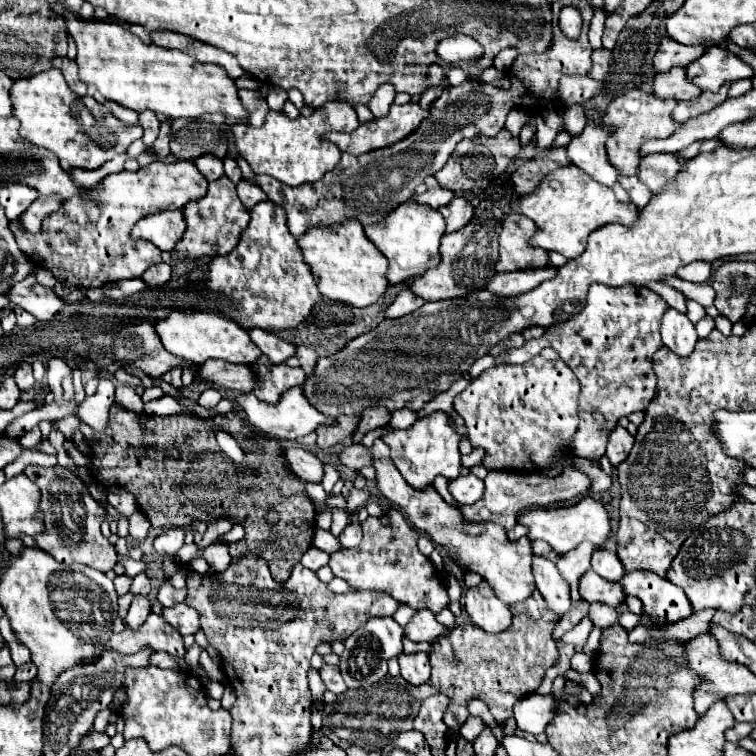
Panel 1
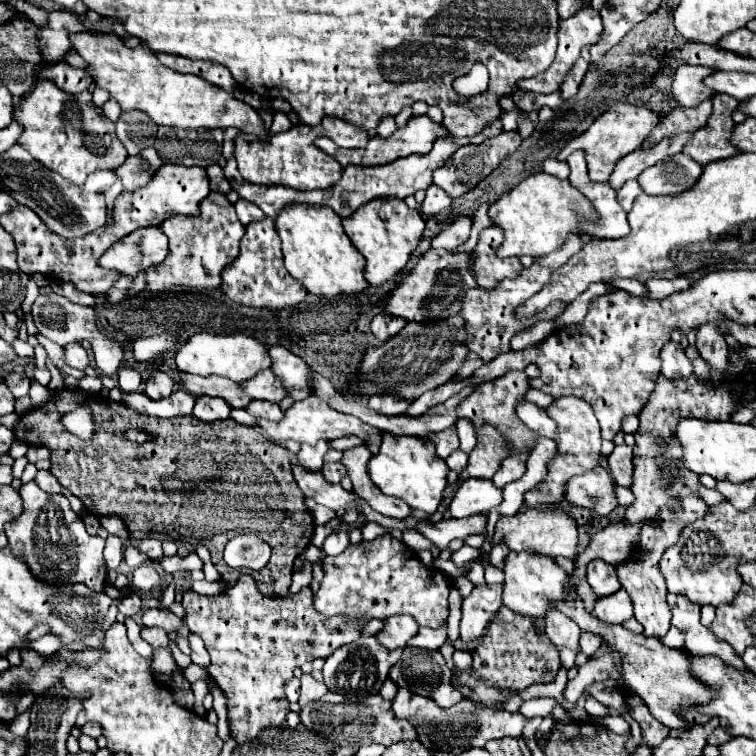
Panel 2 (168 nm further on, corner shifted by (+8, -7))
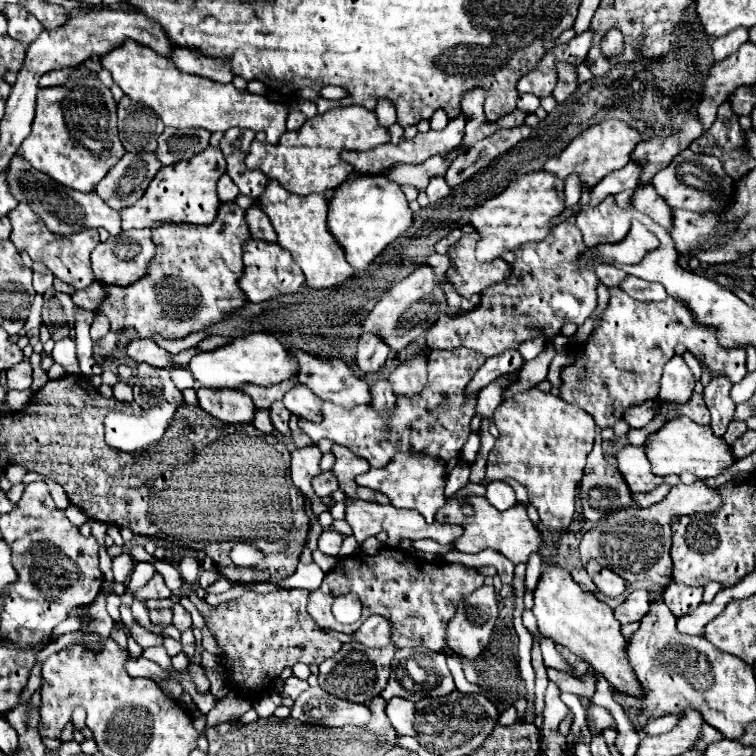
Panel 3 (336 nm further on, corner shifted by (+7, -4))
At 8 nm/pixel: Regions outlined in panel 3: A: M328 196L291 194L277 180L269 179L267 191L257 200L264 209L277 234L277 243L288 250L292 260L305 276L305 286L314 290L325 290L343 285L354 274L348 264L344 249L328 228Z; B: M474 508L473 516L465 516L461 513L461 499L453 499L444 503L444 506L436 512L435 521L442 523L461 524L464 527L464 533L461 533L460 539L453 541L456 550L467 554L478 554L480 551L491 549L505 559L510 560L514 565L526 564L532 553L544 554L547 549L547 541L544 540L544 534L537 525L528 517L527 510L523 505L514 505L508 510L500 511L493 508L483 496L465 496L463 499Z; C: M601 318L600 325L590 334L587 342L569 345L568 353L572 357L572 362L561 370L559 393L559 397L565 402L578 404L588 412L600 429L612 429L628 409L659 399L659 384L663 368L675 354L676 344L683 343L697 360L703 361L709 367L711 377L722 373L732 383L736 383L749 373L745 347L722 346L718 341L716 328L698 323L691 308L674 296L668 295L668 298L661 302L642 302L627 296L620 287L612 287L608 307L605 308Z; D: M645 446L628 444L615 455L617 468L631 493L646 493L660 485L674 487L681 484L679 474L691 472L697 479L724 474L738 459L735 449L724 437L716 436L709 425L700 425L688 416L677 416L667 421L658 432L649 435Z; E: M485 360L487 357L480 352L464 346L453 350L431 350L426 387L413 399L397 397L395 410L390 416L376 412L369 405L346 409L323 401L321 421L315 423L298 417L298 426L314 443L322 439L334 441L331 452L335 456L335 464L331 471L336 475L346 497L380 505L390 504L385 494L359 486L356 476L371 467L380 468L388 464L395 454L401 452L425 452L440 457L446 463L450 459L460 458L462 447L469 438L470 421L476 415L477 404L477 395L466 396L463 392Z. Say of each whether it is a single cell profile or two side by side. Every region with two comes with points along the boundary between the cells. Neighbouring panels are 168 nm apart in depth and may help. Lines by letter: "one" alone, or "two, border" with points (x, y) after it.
A: one
B: one
C: one
D: two, border (645, 446), (645, 455), (651, 470), (655, 474), (677, 475)
E: two, border (335, 443), (346, 445), (371, 466)

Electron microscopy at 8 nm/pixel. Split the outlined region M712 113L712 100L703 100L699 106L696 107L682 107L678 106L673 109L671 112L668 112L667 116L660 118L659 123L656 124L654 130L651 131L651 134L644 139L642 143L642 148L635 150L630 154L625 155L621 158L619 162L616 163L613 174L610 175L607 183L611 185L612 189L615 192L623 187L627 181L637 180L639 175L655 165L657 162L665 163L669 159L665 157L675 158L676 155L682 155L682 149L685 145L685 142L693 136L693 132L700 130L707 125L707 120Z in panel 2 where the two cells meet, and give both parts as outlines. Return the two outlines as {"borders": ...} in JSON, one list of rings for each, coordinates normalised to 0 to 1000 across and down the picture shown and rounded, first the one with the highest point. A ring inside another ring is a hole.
{"borders":[[[[930,132],[921,142],[897,140],[882,153],[873,156],[861,177],[852,184],[849,196],[865,194],[876,184],[890,183],[901,176],[917,176],[935,165],[942,149],[942,132]]],[[[901,176],[892,179],[890,183],[876,184],[865,194],[847,196],[827,205],[815,216],[811,230],[807,231],[803,242],[815,254],[832,237],[843,238],[853,224],[862,221],[869,214],[880,216],[880,213],[885,212],[880,210],[880,208],[889,205],[888,209],[893,209],[894,205],[902,205],[906,188],[915,180],[917,176]]]]}

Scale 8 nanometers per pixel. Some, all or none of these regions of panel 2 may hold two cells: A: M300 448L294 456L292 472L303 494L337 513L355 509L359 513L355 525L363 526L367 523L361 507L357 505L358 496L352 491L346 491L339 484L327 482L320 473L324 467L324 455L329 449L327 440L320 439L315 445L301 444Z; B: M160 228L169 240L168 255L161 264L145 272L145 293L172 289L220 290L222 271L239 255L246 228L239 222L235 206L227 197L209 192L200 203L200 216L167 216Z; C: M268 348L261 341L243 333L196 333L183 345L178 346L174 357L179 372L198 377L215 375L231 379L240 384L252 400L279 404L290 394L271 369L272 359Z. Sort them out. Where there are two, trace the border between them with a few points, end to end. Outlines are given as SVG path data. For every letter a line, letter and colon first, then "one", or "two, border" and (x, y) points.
A: two, border (295, 463), (311, 472), (319, 472)
B: one
C: two, border (270, 368), (262, 369), (252, 377), (239, 383)

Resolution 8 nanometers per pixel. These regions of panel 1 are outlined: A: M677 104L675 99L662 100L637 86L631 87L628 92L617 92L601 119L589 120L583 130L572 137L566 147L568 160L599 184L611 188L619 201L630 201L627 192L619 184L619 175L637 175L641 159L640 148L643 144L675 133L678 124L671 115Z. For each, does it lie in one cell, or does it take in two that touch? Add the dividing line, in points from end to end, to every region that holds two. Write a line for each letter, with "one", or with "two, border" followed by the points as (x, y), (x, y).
A: two, border (600, 119), (609, 130), (604, 143), (607, 159), (620, 174)

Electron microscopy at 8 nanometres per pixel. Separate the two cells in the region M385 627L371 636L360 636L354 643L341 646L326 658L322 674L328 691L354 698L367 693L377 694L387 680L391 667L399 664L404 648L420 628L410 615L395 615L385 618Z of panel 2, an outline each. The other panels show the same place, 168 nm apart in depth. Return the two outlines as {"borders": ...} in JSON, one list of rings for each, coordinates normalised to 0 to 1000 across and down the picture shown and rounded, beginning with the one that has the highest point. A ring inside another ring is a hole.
{"borders":[[[[522,813],[509,817],[508,823],[509,829],[501,837],[497,837],[495,843],[512,860],[536,857],[556,831],[552,821],[545,819],[542,813]]],[[[476,841],[468,851],[451,854],[437,869],[431,870],[426,892],[434,914],[468,923],[485,917],[499,918],[512,899],[517,882],[528,878],[534,857],[512,860],[500,845],[491,841]]]]}

